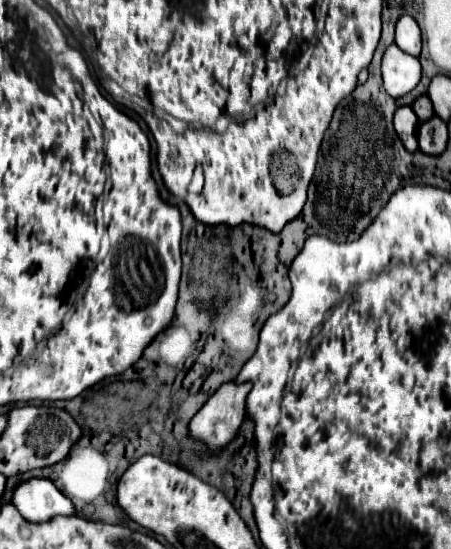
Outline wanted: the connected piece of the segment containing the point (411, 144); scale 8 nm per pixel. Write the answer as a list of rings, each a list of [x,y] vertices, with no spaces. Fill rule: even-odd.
[[[401,106],[395,116],[393,116],[393,126],[397,130],[397,136],[401,138],[403,146],[409,150],[409,152],[415,152],[417,150],[417,136],[415,136],[415,130],[417,130],[417,116],[413,114],[411,106]]]

